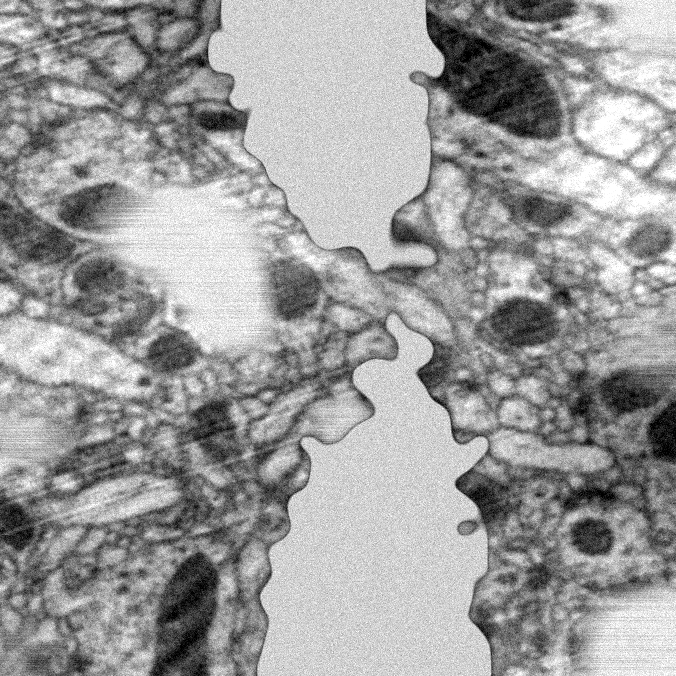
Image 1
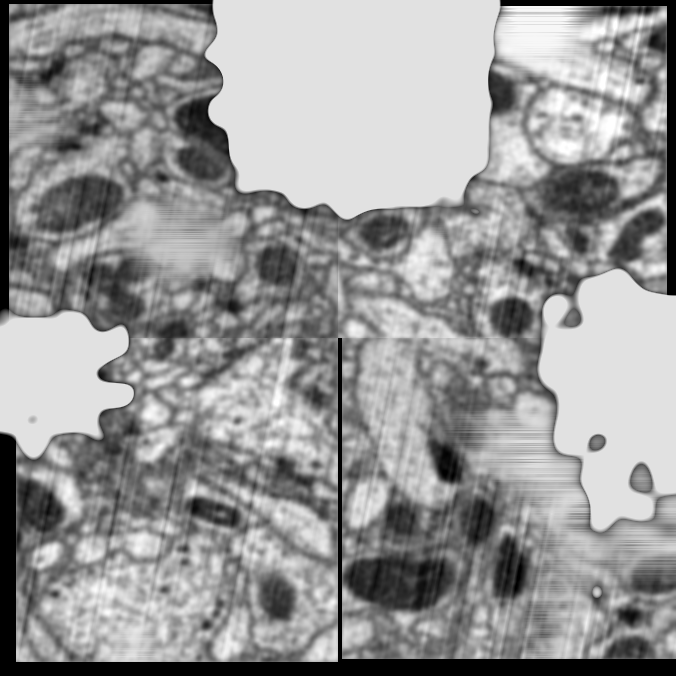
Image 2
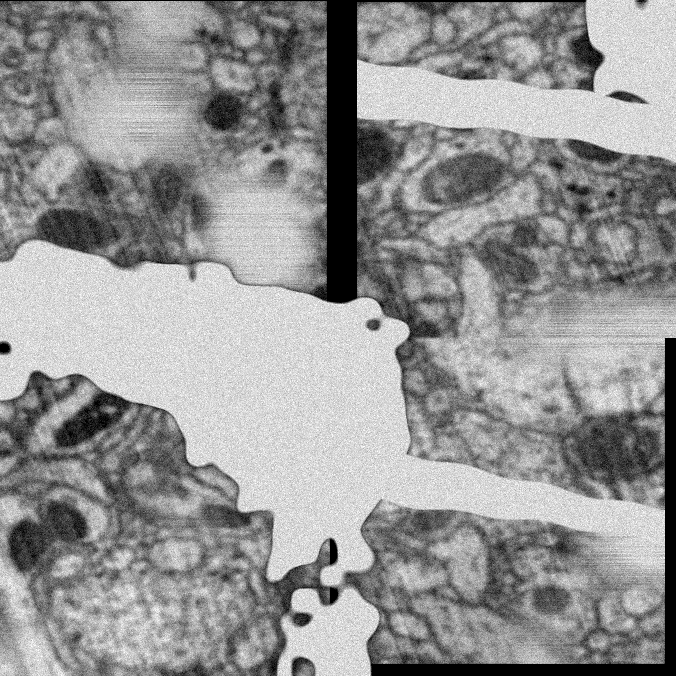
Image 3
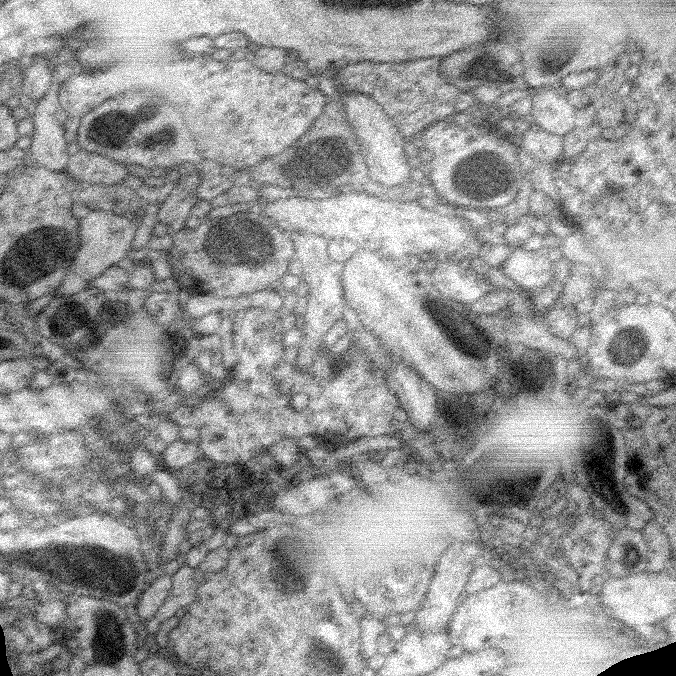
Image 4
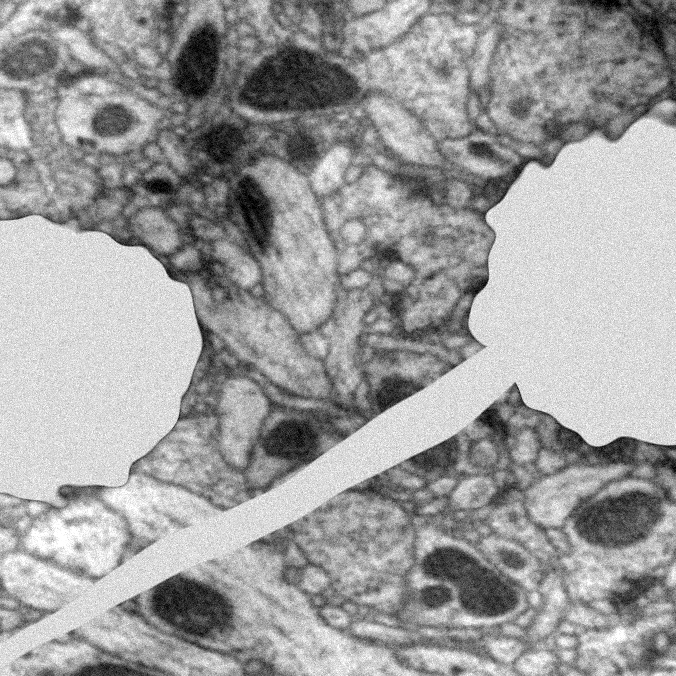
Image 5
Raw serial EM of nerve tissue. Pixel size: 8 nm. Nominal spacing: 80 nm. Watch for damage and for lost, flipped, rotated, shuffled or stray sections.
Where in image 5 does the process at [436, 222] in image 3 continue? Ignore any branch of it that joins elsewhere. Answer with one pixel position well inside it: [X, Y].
[547, 501]

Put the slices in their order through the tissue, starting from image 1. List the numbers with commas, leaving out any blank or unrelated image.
1, 4, 5, 2, 3

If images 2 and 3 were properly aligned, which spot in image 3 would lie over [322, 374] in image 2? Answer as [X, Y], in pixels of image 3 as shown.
[1, 45]

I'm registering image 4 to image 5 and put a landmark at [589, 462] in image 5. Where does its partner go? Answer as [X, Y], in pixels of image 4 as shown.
[78, 293]

